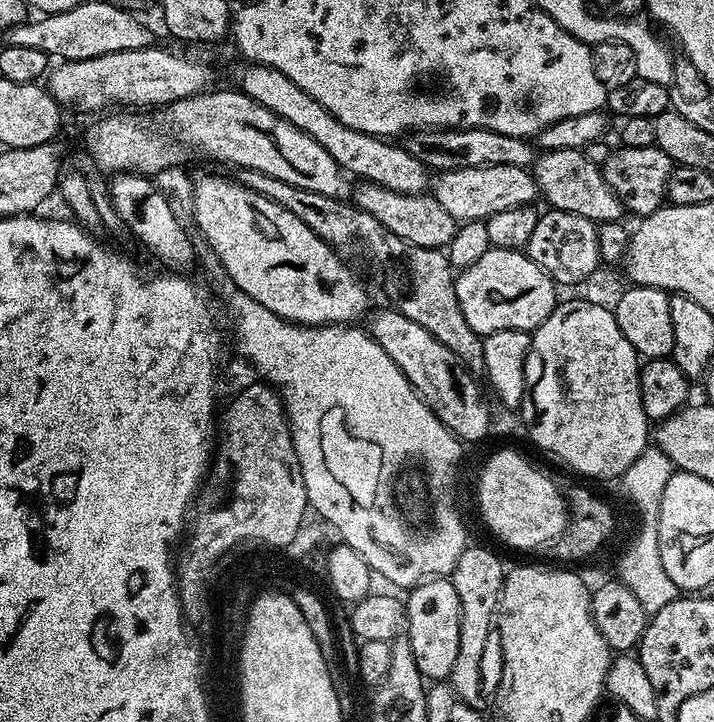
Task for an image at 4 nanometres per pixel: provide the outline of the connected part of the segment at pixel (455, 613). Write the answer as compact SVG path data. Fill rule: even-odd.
M433 578L423 580L406 592L406 611L408 623L406 635L410 642L410 650L414 650L414 662L418 662L418 670L425 681L447 681L450 670L454 670L454 661L458 658L458 630L460 629L460 603L458 602L458 590L454 590L451 579Z

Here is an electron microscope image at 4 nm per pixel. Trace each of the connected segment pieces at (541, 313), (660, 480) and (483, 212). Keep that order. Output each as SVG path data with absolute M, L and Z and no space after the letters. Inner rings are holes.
M491 247L482 258L468 268L459 269L456 276L458 306L466 314L466 322L485 337L498 330L536 331L555 310L558 285L551 280L523 251Z
M649 446L642 450L642 454L638 454L638 458L634 458L634 462L630 462L622 477L625 494L640 511L640 533L629 542L628 549L620 556L618 579L638 597L638 602L642 602L642 610L649 614L662 610L662 606L670 606L670 602L678 598L678 589L670 579L670 574L666 574L666 566L662 566L662 554L659 548L655 547L658 542L658 510L662 490L672 477L673 471L666 454L662 454L658 447ZM644 544L649 544L649 548L644 548Z
M488 164L484 168L459 168L440 172L437 177L431 185L431 195L435 196L438 202L442 202L442 207L450 213L450 218L458 222L485 221L502 210L514 210L523 204L532 204L538 196L536 180L531 171L518 166Z

